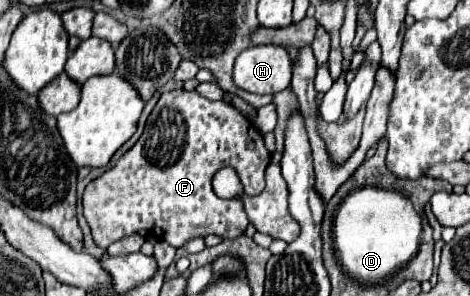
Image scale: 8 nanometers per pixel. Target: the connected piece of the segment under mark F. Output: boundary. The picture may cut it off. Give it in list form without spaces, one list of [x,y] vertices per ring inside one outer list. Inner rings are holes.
[[[177,90],[163,92],[153,112],[149,114],[145,130],[137,140],[137,144],[125,156],[119,158],[117,166],[101,174],[97,180],[89,182],[83,192],[85,220],[91,226],[93,240],[99,246],[109,248],[113,242],[139,230],[147,230],[155,238],[159,238],[161,230],[161,238],[171,246],[179,248],[193,236],[207,236],[207,234],[219,234],[223,238],[243,236],[249,224],[243,204],[237,200],[219,198],[213,192],[211,180],[217,170],[231,166],[235,168],[243,184],[243,192],[247,196],[257,196],[265,188],[265,168],[271,162],[271,154],[263,146],[263,138],[259,134],[251,136],[251,128],[255,128],[251,120],[245,118],[241,112],[237,112],[231,104],[207,100],[197,92],[177,92]]]

